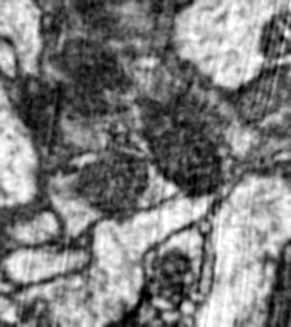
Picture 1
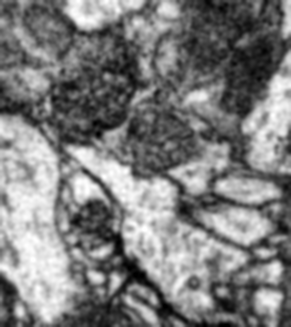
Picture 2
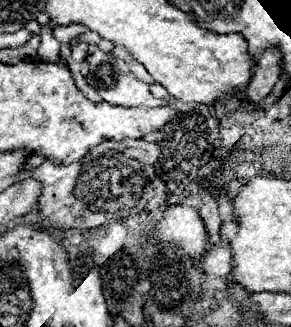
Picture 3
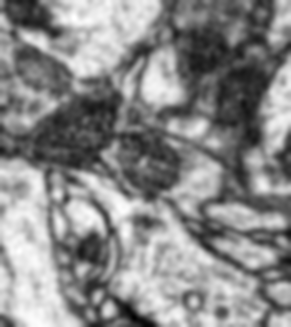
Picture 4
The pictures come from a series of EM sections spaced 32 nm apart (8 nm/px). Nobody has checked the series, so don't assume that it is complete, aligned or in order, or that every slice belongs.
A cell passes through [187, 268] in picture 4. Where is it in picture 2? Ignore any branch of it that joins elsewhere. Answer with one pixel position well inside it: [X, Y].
[156, 239]

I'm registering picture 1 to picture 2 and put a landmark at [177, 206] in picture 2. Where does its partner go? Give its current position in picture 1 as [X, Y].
[82, 253]

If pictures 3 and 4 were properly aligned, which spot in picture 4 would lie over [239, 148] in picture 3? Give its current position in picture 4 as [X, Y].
[63, 103]

